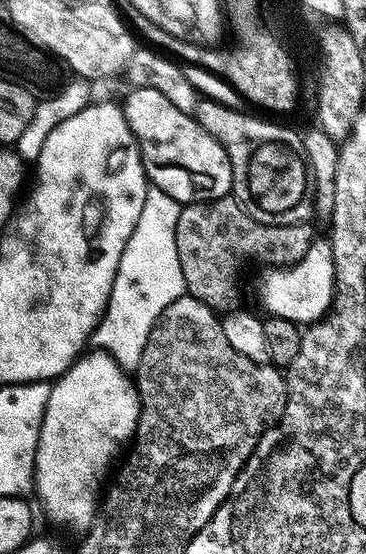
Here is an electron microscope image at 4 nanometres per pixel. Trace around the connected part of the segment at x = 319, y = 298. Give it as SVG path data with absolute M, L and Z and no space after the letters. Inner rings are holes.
M317 237L297 264L268 270L261 287L261 299L268 314L310 325L324 316L333 300L334 257L328 238Z

